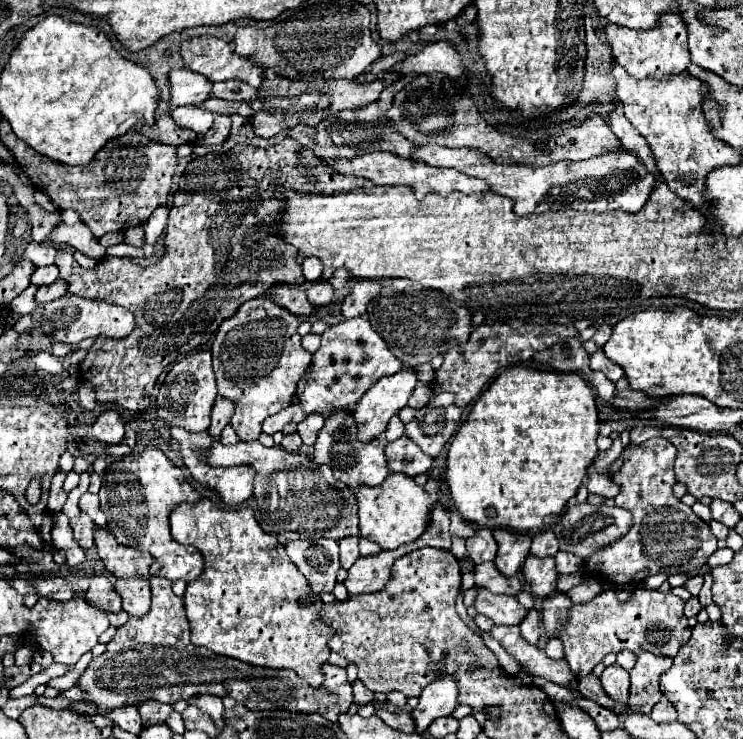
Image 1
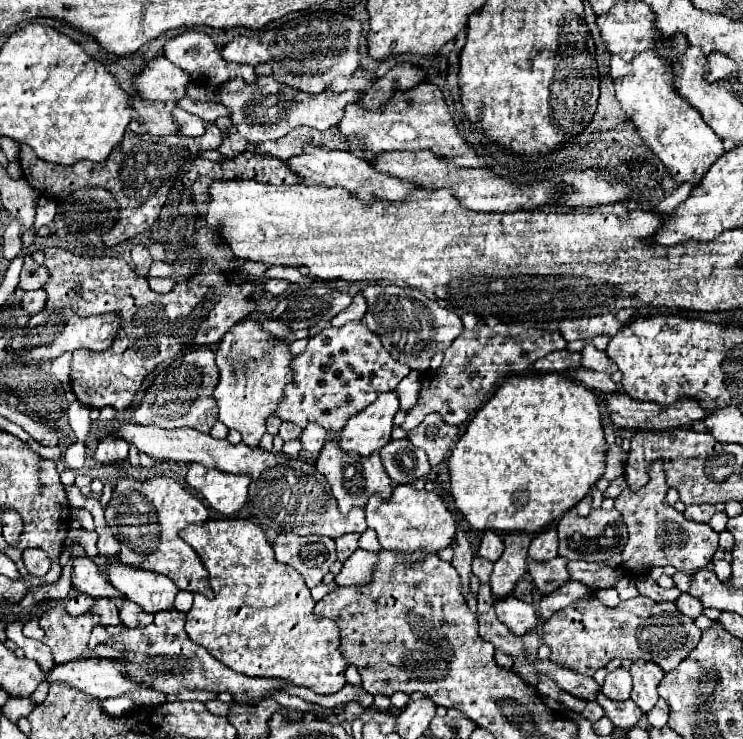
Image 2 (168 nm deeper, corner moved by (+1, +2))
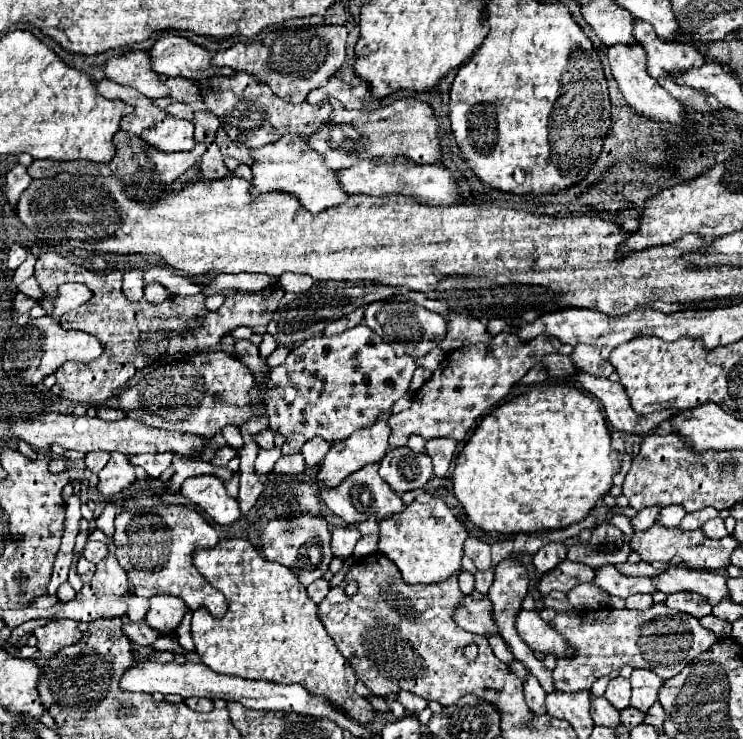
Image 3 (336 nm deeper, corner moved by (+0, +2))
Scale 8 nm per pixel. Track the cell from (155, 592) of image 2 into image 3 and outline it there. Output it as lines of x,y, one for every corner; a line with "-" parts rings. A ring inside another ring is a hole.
155,595
149,599
151,609
147,613
147,625
157,629
161,635
175,635
177,627
183,621
183,615
189,611
183,599
171,595

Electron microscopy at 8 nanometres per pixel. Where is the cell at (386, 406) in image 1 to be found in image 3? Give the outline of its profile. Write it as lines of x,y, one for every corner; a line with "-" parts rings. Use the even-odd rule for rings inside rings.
389,413
385,415
379,415
379,419
367,427
367,429
361,429
361,431
355,431
349,439
345,441
339,441
339,443
333,443
329,453
325,455
325,459
321,461
319,465
319,473
317,473
317,479
319,479
319,485
323,487
337,487
347,475
359,471
361,467
365,465
371,465
371,463
379,463
379,459
383,459
387,447
389,447
389,435
391,435
391,429
387,427
387,419
389,419

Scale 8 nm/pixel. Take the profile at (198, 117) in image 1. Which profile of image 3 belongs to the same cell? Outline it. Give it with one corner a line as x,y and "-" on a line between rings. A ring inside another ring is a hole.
165,117
157,127
143,129
139,135
147,145
163,151
163,153
175,153
175,151
189,151
195,147
193,141
193,123
185,119

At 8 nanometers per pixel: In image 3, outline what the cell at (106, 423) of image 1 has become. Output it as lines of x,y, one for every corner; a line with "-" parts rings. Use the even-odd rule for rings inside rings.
111,455
109,463
99,471
97,491
103,499
113,499
115,495
127,491
135,483
135,469
127,461
127,455

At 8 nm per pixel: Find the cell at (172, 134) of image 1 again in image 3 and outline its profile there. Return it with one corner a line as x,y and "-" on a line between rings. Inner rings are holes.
103,79
103,81
99,81
97,83
97,91
103,95
103,97
107,97
107,99
121,99
121,101
125,101
127,103
127,89
131,89
131,87
121,87
119,83
115,83
115,81
109,81
109,79
-
119,91
123,91
123,95
119,95

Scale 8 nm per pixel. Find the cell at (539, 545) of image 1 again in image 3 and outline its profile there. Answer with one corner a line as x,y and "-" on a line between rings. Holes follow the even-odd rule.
547,543
533,557
533,565
537,567
537,571
547,573
547,571
553,571
565,559
567,559
567,547
565,547
565,543

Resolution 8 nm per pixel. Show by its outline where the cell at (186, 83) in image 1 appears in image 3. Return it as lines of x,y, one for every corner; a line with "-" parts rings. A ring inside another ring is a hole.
131,51
107,59
105,75
115,83
137,89
149,99
167,97
167,87
159,83
159,75
151,71
151,59
143,51

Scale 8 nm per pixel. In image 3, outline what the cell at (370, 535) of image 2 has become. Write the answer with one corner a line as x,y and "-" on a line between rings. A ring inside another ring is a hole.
369,535
369,537
361,537
359,543
355,545
355,557
361,559
361,557
367,557
367,555
373,555
377,553
377,535

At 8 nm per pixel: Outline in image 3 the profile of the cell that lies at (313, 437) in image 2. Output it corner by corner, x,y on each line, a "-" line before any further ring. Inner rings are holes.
315,437
315,439
311,439
311,441
307,441
307,443
303,445
301,455
305,457
307,465
319,465
319,463
323,461
323,457
327,455
329,447
331,447
331,445
329,445
325,439

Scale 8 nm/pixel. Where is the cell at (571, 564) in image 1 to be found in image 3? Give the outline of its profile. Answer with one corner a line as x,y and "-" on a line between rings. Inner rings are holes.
613,565
597,569
593,583
597,587
601,587
603,591
607,591
609,595
615,595
621,599
627,599
629,595
635,595
635,593
653,593
655,591
649,577
647,579
627,577
627,575
621,575

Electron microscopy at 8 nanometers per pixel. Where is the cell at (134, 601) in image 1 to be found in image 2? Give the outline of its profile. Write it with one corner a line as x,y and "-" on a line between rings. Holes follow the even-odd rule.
124,599
120,605
120,621
124,627
142,627
154,621
154,615
142,611
142,607
130,603
130,599

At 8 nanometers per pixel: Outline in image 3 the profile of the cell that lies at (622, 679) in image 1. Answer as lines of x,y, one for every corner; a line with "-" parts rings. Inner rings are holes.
623,677
611,679
609,685
607,685
607,691
605,691
605,697
619,711
629,707
629,697
631,697
631,685
629,685
629,681
623,679

